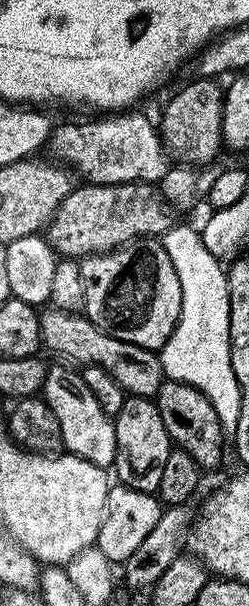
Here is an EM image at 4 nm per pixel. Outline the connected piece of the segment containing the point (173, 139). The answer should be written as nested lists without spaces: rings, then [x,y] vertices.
[[[202,79],[199,85],[186,85],[162,109],[160,132],[162,144],[172,151],[175,158],[183,157],[190,167],[211,164],[218,152],[223,152],[222,112],[224,111],[223,86],[210,79]]]

